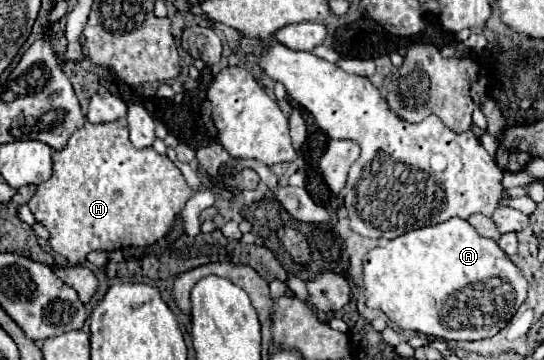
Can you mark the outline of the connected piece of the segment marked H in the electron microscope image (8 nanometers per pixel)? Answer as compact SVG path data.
M115 120L109 124L85 122L67 142L63 150L53 152L53 176L37 186L37 192L29 200L29 208L37 222L41 222L49 234L49 246L63 258L79 264L91 250L117 250L125 246L149 246L163 238L177 214L185 208L195 190L187 184L181 170L163 154L153 148L133 148L129 142L127 120Z

